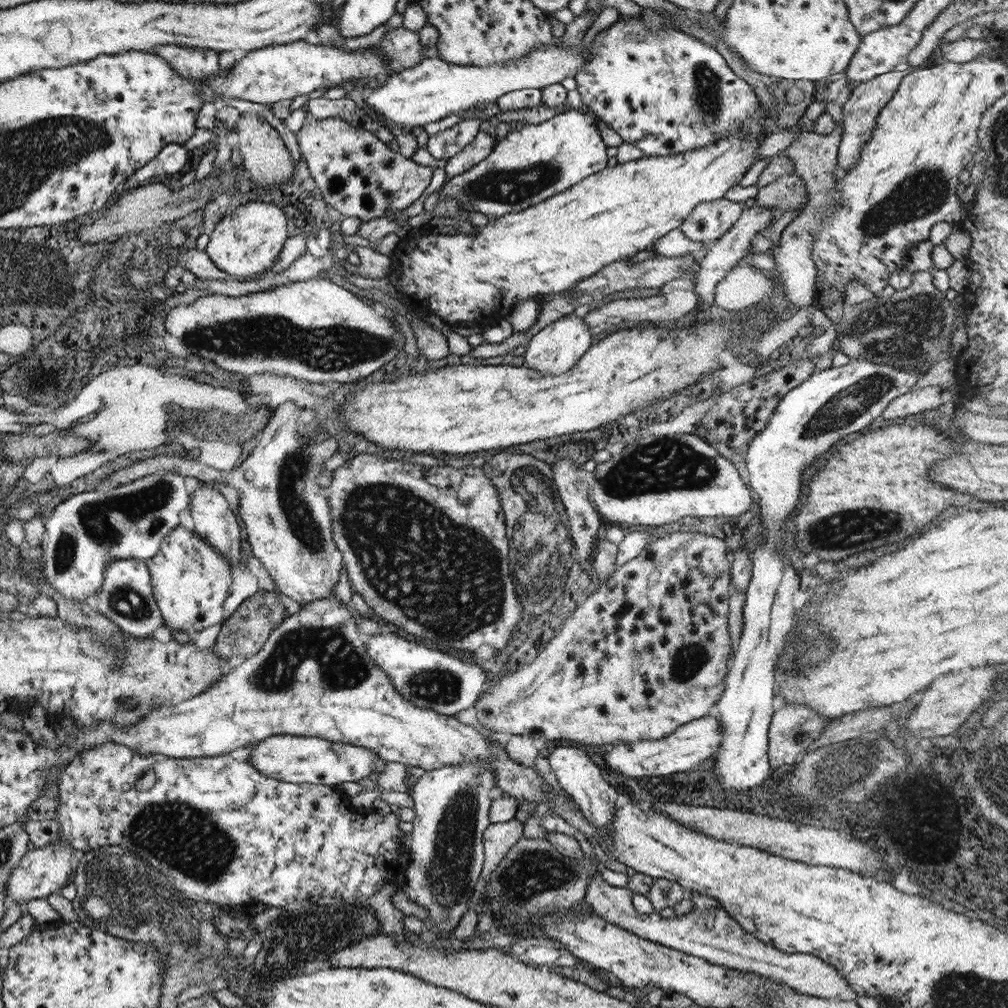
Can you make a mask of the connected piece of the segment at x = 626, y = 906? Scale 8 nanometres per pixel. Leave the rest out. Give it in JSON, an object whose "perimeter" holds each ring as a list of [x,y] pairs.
{"perimeter":[[[595,873],[587,881],[583,899],[595,915],[603,917],[608,923],[683,954],[693,955],[728,969],[770,977],[803,995],[840,1001],[856,998],[846,980],[830,964],[810,954],[787,954],[758,941],[740,928],[724,911],[718,900],[694,890],[689,893],[694,909],[685,915],[673,914],[662,918],[656,912],[643,914],[635,911],[631,905],[635,898],[633,892],[627,887],[612,887],[603,881],[601,874]]]}

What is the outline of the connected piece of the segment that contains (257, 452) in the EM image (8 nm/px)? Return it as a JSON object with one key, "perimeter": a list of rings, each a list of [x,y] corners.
{"perimeter":[[[283,403],[270,412],[251,453],[238,467],[231,470],[211,468],[192,456],[183,458],[158,453],[154,457],[137,460],[125,468],[115,470],[102,480],[108,480],[111,484],[118,486],[118,484],[131,483],[142,476],[156,473],[159,468],[162,468],[182,477],[197,478],[201,483],[210,484],[216,481],[237,490],[239,492],[237,514],[245,526],[246,542],[251,547],[252,555],[272,578],[275,588],[287,598],[303,606],[333,593],[339,578],[339,570],[341,570],[342,556],[331,536],[331,515],[325,490],[317,484],[317,478],[323,474],[323,462],[329,460],[335,448],[337,448],[337,442],[323,429],[323,425],[321,426],[319,420],[315,418],[313,410]]]}

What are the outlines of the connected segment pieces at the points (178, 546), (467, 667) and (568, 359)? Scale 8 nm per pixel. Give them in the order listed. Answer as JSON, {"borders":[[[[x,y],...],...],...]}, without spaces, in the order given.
{"borders":[[[[177,525],[164,536],[157,552],[144,563],[165,628],[195,635],[211,624],[223,622],[222,606],[223,600],[229,596],[232,566],[194,531]]],[[[387,631],[371,635],[363,642],[368,657],[389,676],[395,692],[415,708],[453,716],[459,711],[470,709],[484,692],[485,672],[476,663],[464,662],[457,656],[447,656],[437,650],[433,652]]],[[[572,314],[563,315],[539,332],[535,332],[535,335],[525,345],[527,348],[522,356],[524,358],[522,365],[543,374],[563,374],[591,346],[590,329],[581,317],[575,317]]]]}

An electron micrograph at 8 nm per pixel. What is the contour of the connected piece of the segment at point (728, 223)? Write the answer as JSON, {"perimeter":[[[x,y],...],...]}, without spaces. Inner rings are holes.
{"perimeter":[[[723,198],[699,203],[683,219],[678,230],[693,242],[715,242],[737,223],[743,208]]]}

